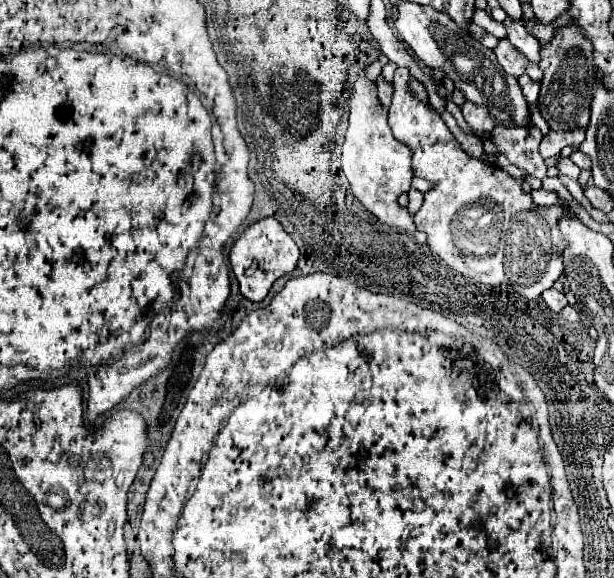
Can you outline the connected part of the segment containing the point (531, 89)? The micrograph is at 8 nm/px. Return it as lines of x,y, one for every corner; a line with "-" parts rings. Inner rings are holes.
522,75
522,77
518,79
518,83
520,83
522,93
524,93
524,97
528,99
528,103
530,103
530,105
534,105
534,103
536,103
536,99
538,99
540,83
538,83
538,81
532,81
528,75

